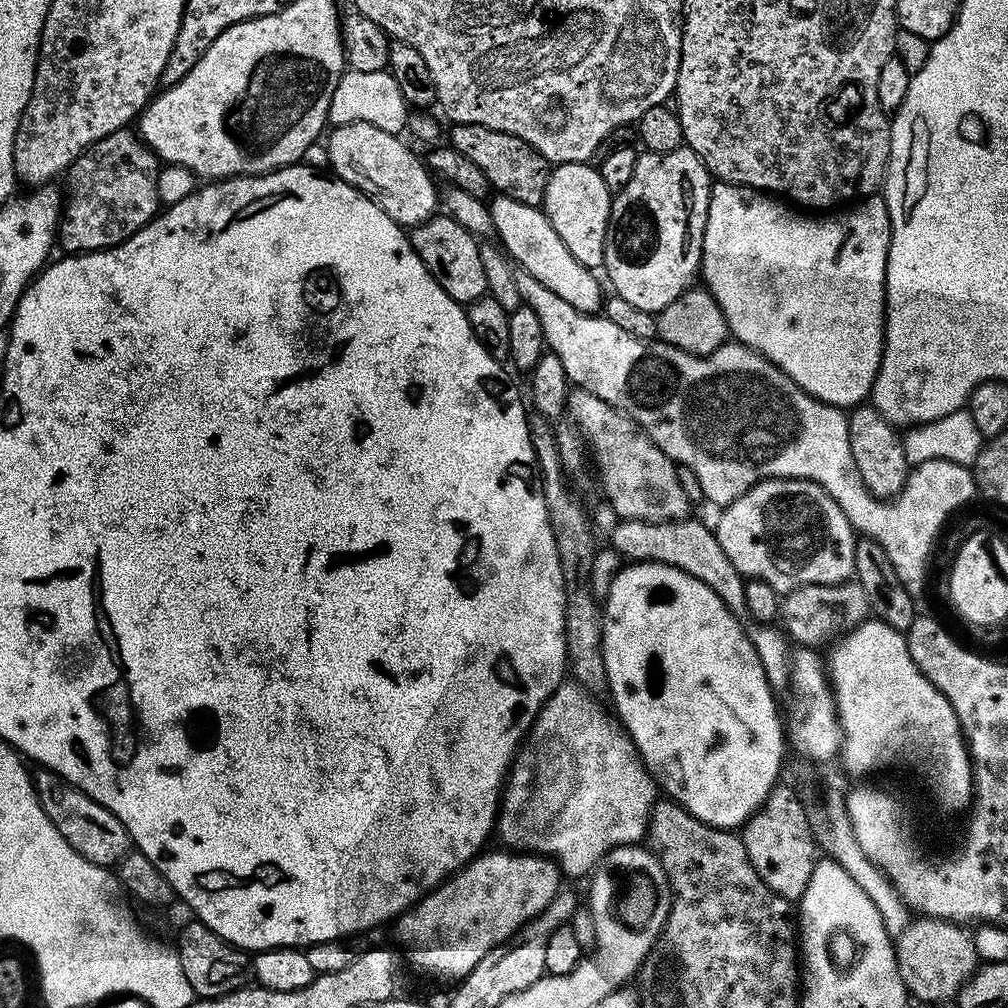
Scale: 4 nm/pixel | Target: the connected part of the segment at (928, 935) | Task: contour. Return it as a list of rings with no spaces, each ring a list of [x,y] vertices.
[[[913,919],[902,930],[902,934],[895,937],[894,947],[896,949],[896,965],[909,997],[916,999],[917,996],[918,999],[925,1000],[932,1006],[939,1005],[942,1000],[953,999],[978,967],[978,953],[972,941],[972,932],[967,927],[951,924],[948,920]]]

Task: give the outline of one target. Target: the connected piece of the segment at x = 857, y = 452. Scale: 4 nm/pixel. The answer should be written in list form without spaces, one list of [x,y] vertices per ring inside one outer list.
[[[856,406],[847,413],[850,450],[854,454],[854,466],[862,474],[862,482],[870,495],[880,500],[890,500],[906,486],[910,465],[904,449],[904,437],[878,409]]]

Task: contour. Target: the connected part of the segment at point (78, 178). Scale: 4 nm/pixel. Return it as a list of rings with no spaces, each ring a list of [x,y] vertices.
[[[120,129],[90,146],[68,168],[64,182],[64,205],[58,221],[57,245],[63,253],[79,255],[114,248],[128,240],[159,213],[157,176],[159,157],[131,129]]]

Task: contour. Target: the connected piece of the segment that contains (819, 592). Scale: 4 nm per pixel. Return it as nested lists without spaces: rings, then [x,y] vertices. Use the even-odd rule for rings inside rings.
[[[855,578],[845,580],[842,584],[811,584],[795,588],[783,593],[779,601],[778,620],[783,631],[797,645],[813,650],[819,649],[819,644],[827,645],[833,638],[852,631],[869,616],[866,590],[862,590]]]

